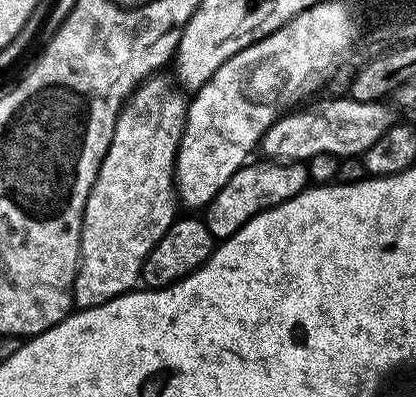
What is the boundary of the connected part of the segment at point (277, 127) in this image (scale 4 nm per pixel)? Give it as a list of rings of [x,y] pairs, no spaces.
[[[349,95],[323,99],[311,108],[299,107],[297,110],[287,111],[274,121],[274,125],[263,134],[260,145],[260,152],[266,155],[263,157],[267,161],[305,162],[316,154],[362,158],[372,142],[378,142],[396,122],[395,109],[386,102],[360,102],[351,100]]]

